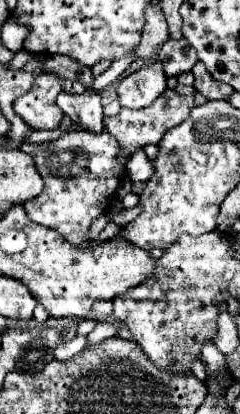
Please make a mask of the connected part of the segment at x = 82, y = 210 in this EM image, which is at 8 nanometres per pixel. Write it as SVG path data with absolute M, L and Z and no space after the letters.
M64 132L60 138L56 138L52 142L22 144L20 150L28 152L34 158L34 164L36 164L36 168L38 168L42 180L44 180L44 192L40 196L36 196L34 200L28 200L24 204L24 210L26 210L28 218L32 222L40 224L40 226L58 230L74 246L90 242L90 236L88 236L90 224L98 216L108 214L108 210L112 208L112 204L116 200L116 190L118 190L120 182L124 180L124 168L120 168L120 164L118 164L120 144L116 144L116 138L110 136L108 132L102 132L102 134Z

